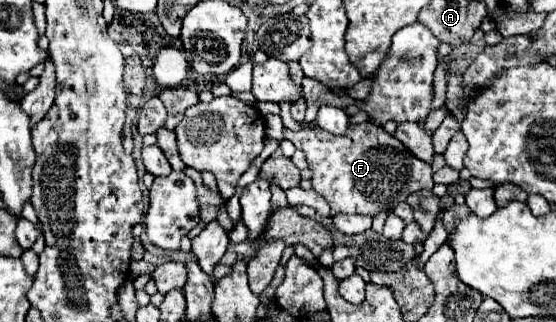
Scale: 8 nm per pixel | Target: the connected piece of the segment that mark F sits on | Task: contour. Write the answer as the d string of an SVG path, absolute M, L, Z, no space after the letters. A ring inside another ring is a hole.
M362 123L348 125L346 135L330 135L322 129L284 129L284 137L302 149L312 169L312 189L330 203L330 215L340 213L382 213L392 211L396 203L418 189L432 189L432 167L418 161L408 149L382 127Z

